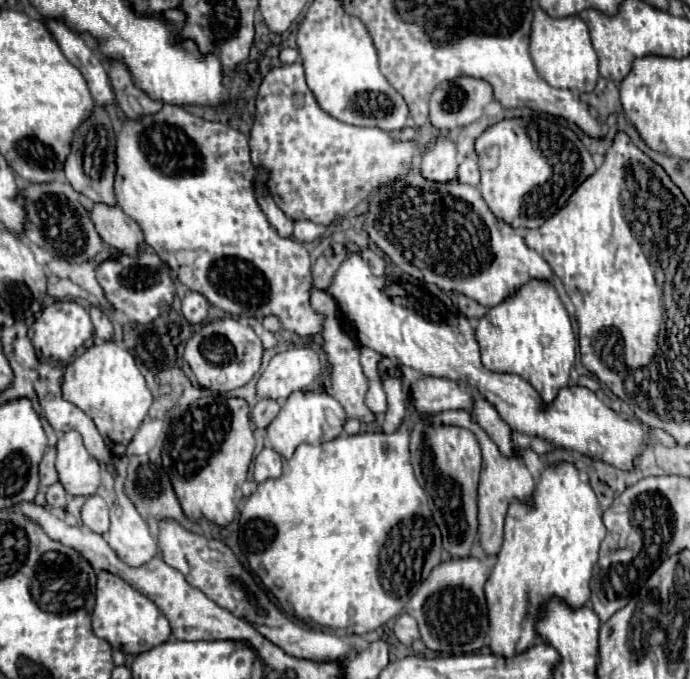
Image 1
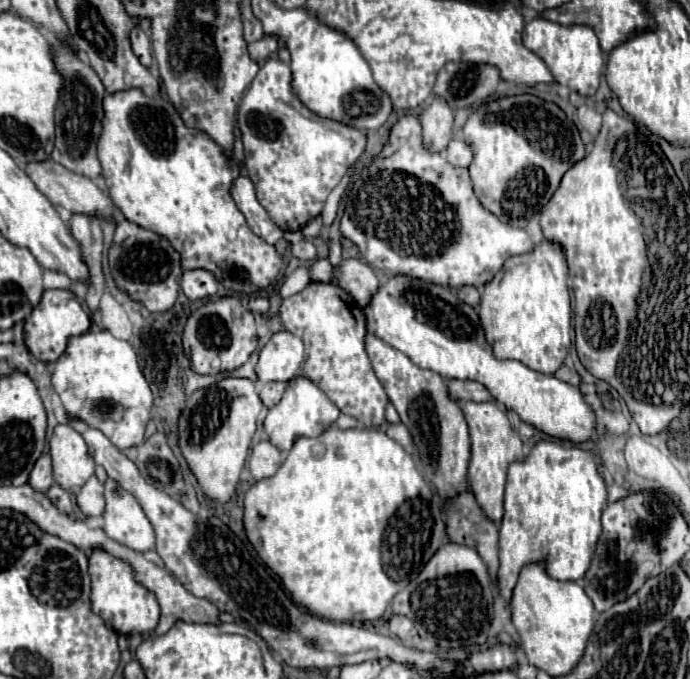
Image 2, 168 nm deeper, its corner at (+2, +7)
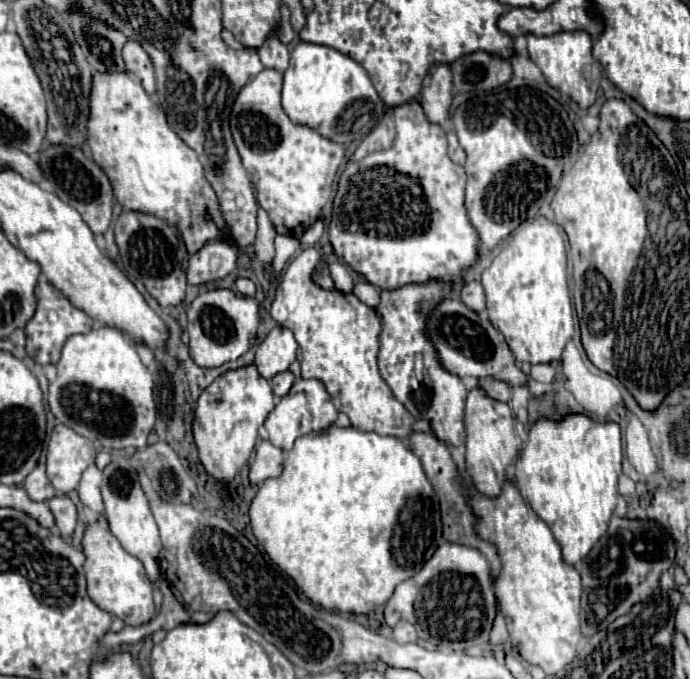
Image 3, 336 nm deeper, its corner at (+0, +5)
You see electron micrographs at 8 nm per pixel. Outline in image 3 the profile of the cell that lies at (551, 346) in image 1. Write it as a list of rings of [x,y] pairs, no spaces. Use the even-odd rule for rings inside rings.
[[[545,217],[527,219],[523,227],[511,231],[503,249],[493,257],[491,265],[483,271],[481,283],[487,295],[489,321],[495,329],[503,333],[513,355],[519,361],[527,361],[531,365],[559,361],[565,343],[573,337],[573,307],[567,287],[567,251],[559,225]]]

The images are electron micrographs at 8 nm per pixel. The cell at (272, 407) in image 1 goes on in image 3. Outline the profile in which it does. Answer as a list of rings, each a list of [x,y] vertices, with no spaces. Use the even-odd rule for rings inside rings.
[[[283,371],[283,375],[275,375],[275,377],[269,379],[271,389],[273,389],[273,393],[275,393],[277,397],[287,395],[287,391],[289,391],[291,385],[293,385],[293,381],[295,381],[295,377],[293,377],[291,371]]]

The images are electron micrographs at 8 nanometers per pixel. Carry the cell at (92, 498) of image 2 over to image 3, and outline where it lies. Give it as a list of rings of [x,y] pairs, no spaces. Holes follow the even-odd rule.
[[[91,465],[87,467],[87,471],[83,471],[83,477],[81,477],[81,483],[77,487],[77,493],[79,493],[79,499],[91,507],[95,513],[103,513],[103,499],[101,499],[101,471]]]

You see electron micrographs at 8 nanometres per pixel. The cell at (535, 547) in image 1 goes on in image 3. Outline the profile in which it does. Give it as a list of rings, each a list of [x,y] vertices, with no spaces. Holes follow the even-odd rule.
[[[569,413],[559,421],[539,419],[529,427],[529,439],[515,465],[515,479],[525,503],[541,515],[563,549],[563,559],[571,565],[587,557],[591,547],[607,531],[607,523],[617,503],[617,479],[621,475],[621,429],[613,421],[595,421],[583,413]]]

